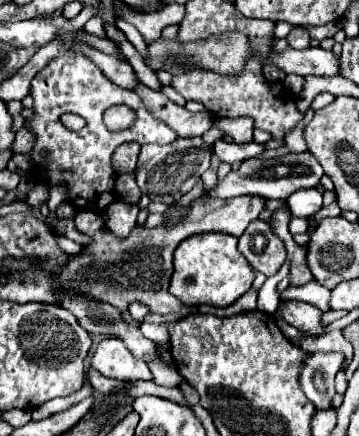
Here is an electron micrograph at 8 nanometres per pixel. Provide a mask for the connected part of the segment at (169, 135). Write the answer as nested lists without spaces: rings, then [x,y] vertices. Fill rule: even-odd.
[[[65,52],[51,60],[43,70],[35,74],[29,94],[33,98],[33,116],[25,120],[25,126],[37,138],[31,150],[33,170],[37,172],[37,168],[43,166],[47,170],[49,186],[65,186],[67,202],[73,204],[77,210],[91,210],[101,214],[117,200],[117,176],[111,164],[111,156],[117,146],[125,142],[166,145],[177,138],[177,132],[171,130],[163,120],[149,116],[147,108],[135,92],[117,88],[117,84],[107,80],[99,66],[81,52]],[[115,104],[125,104],[135,110],[137,118],[131,128],[121,132],[111,132],[105,128],[103,112]],[[65,112],[79,114],[81,118],[85,118],[87,126],[79,132],[63,128],[59,116]]]

